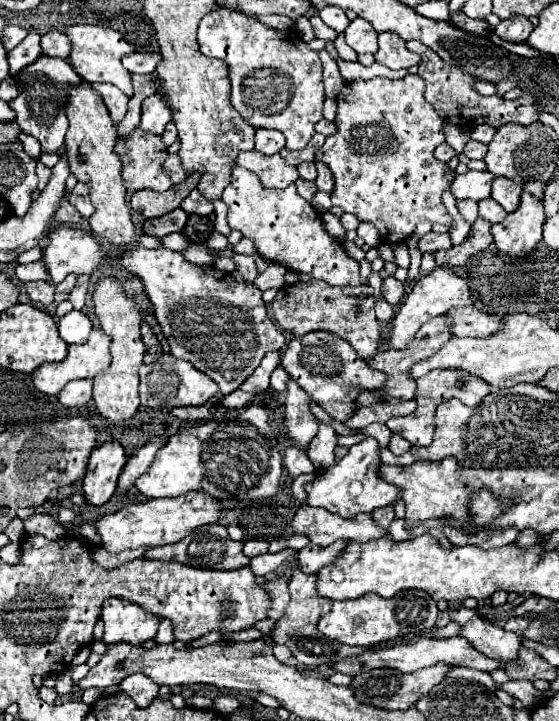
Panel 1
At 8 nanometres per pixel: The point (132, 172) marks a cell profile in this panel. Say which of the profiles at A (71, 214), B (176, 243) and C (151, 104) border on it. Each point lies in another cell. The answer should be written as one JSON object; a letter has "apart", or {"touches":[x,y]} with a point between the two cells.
{"A":"apart","B":"apart","C":{"touches":[147,131]}}

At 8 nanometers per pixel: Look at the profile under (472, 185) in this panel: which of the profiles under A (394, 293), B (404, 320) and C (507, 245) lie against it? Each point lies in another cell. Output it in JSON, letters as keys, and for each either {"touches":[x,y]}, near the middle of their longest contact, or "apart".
{"A":"apart","B":"apart","C":"apart"}

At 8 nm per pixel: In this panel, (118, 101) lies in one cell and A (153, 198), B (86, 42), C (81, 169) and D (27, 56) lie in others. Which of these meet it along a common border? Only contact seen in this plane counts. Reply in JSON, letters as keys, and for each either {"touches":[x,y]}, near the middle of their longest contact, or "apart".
{"A":"apart","B":{"touches":[112,84]},"C":{"touches":[103,102]},"D":"apart"}

